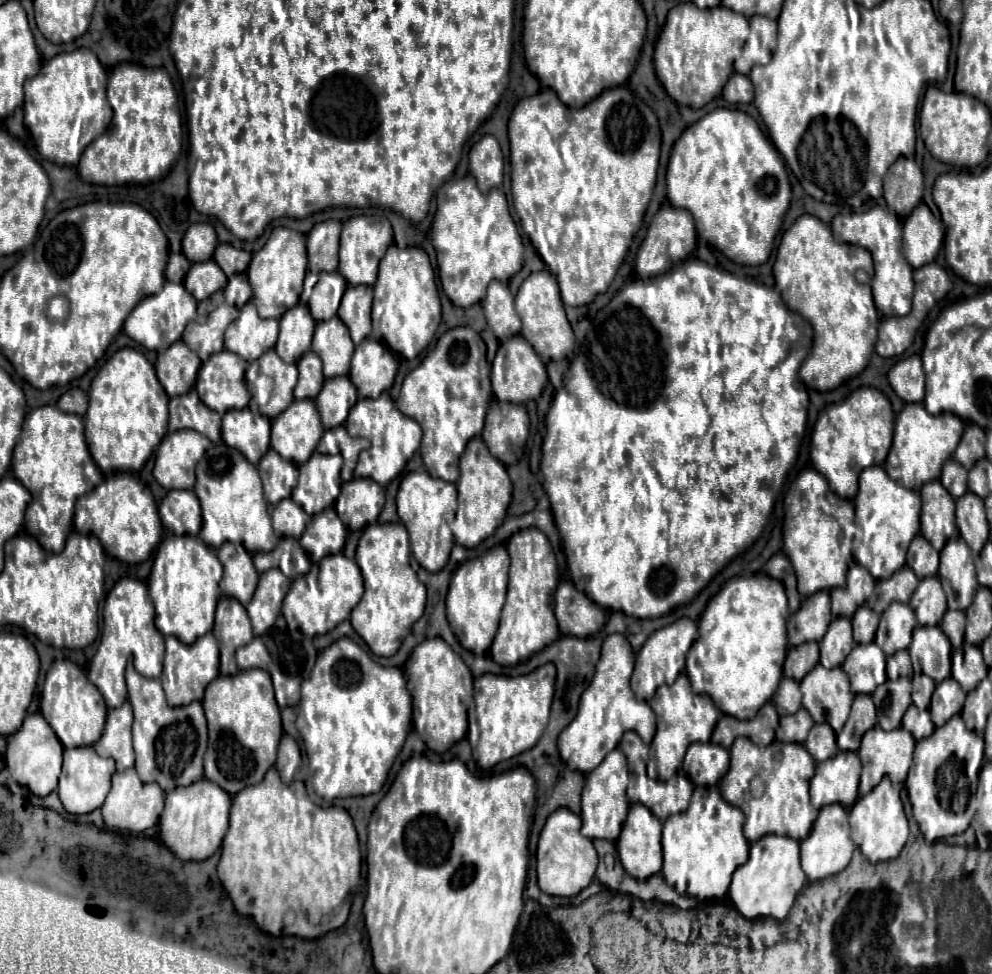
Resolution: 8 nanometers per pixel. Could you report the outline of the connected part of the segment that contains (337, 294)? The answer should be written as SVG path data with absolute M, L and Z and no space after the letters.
M337 271L307 272L299 303L307 305L315 321L327 321L337 315L345 287L347 283Z

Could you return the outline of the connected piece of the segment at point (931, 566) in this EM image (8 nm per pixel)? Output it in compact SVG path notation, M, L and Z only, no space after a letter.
M917 535L909 545L907 567L911 567L919 579L931 577L937 573L939 553L921 535Z

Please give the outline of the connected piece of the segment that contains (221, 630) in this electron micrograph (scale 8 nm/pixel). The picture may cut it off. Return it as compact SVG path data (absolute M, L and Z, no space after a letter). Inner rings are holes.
M221 597L217 603L213 633L221 645L221 675L239 673L235 665L235 649L253 639L245 607L231 597Z

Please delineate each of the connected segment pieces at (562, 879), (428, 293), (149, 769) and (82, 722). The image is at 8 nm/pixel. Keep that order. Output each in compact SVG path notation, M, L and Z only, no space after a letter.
M565 807L553 811L547 817L537 845L537 877L541 891L547 895L573 897L595 879L597 851L593 847L593 841L579 833L579 825L581 817Z
M391 245L379 265L373 292L375 333L393 353L403 355L405 359L415 359L427 349L441 323L441 301L429 255L421 247L399 249L397 245Z
M129 657L125 680L129 689L129 701L133 705L133 749L135 769L145 783L159 783L163 791L171 791L179 785L191 785L203 779L203 753L207 749L207 723L203 707L193 701L185 707L169 707L159 679L143 677L135 671L133 659Z
M57 661L51 665L45 677L43 693L41 693L41 715L53 727L59 741L65 747L83 747L93 745L105 727L107 707L101 693L91 685L85 671L77 667L73 661Z

